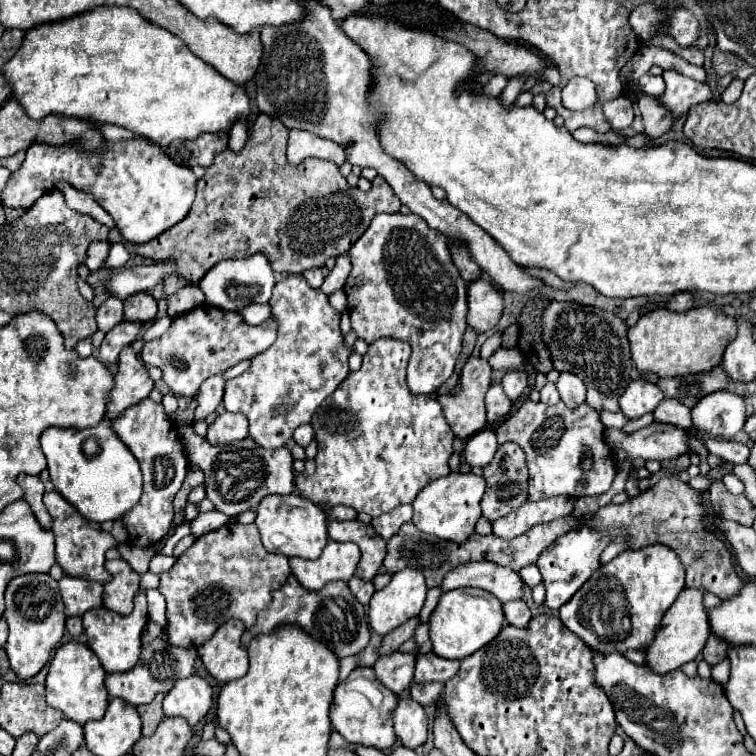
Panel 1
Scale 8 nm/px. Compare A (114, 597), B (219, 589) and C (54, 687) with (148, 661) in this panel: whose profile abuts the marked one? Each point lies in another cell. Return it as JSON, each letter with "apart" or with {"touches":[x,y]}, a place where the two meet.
{"A":"apart","B":{"touches":[176,646]},"C":{"touches":[106,687]}}

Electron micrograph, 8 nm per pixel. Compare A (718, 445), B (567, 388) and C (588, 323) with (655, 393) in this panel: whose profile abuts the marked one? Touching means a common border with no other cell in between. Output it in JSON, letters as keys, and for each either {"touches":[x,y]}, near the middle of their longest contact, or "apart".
{"A":"apart","B":"apart","C":{"touches":[623,392]}}

